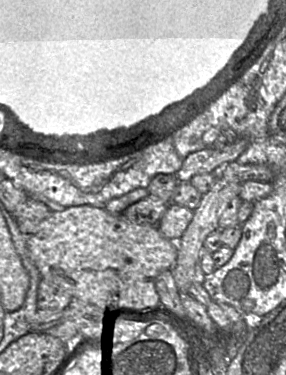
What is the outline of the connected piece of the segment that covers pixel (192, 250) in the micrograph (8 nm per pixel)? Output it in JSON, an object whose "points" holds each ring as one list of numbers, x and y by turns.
{"points":[[218,177,211,190,202,196,199,206,194,210,193,219,187,229,176,242,177,260,173,266,172,273,180,293,188,293,188,288,194,284,203,284,206,274,201,268,200,251,204,247,204,241,209,234,218,229,218,220,221,212,235,196,239,196,240,182,228,181]]}

